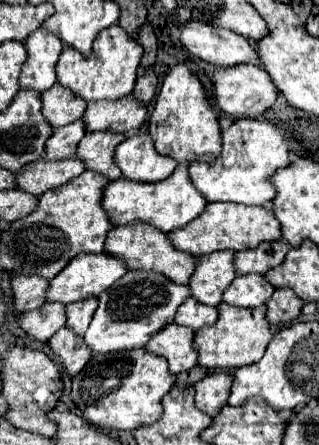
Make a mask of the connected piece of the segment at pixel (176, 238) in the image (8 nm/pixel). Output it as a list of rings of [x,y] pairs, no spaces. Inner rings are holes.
[[[209,202],[205,210],[191,220],[187,226],[173,230],[167,234],[173,246],[181,252],[187,252],[191,256],[209,254],[215,250],[247,250],[255,248],[259,242],[265,240],[279,240],[279,222],[273,216],[271,204],[267,206],[243,206],[233,202]]]

